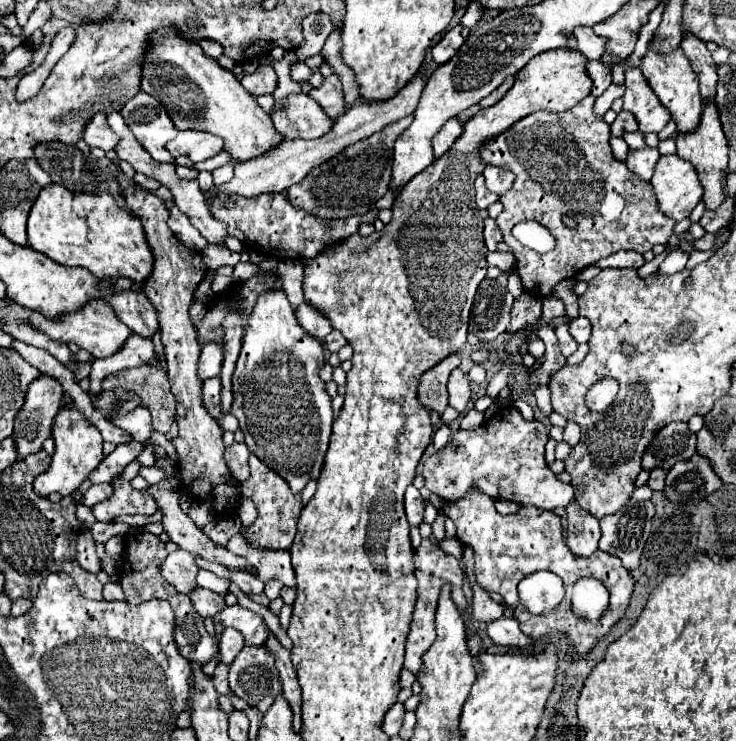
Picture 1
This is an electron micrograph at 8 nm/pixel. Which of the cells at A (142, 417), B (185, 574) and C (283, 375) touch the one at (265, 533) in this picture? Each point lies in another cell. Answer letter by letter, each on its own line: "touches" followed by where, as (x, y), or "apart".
A: apart
B: apart
C: touches (275, 471)

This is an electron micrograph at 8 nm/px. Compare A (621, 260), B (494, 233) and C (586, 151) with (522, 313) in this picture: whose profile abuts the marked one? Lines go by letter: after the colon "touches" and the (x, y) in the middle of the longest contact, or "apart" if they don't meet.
A: apart
B: apart
C: touches (535, 294)

